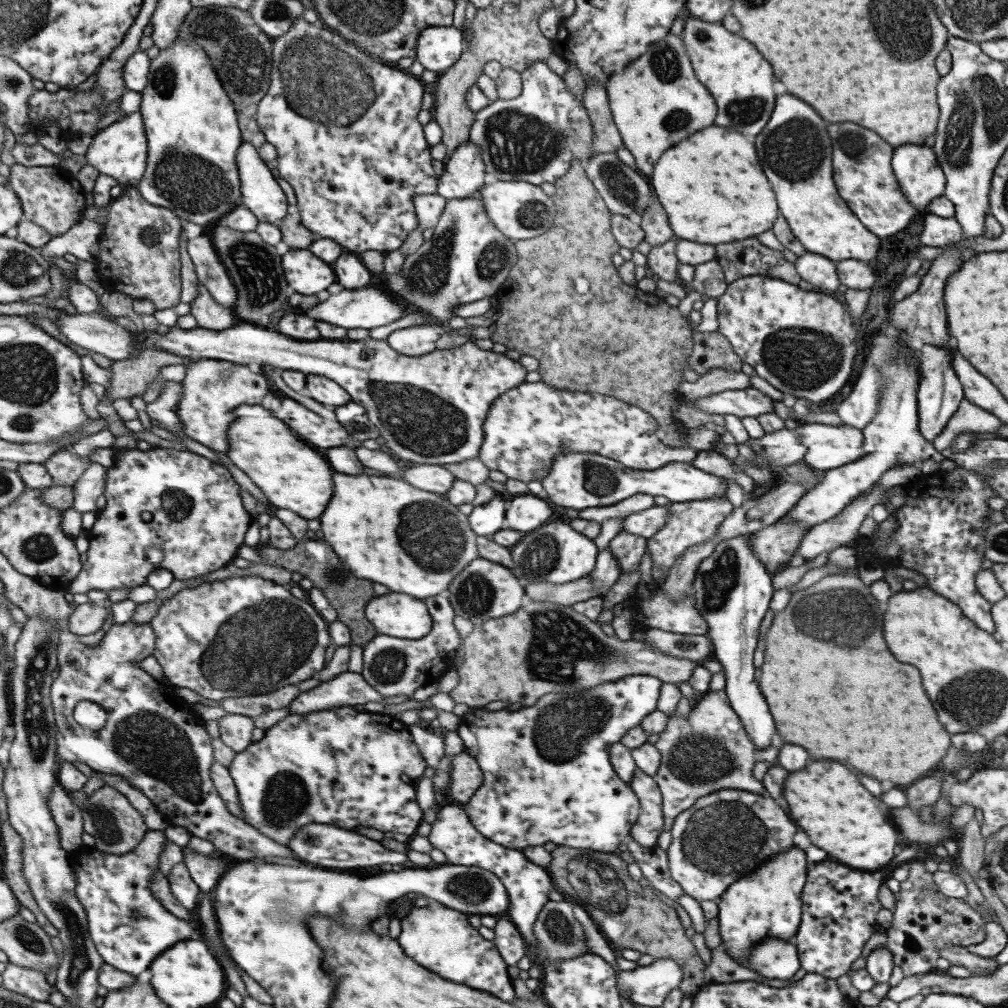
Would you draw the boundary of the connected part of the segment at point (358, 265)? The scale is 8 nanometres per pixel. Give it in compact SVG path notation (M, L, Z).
M343 250L333 261L333 272L337 282L345 290L357 290L367 286L374 280L374 275L364 267L358 254L353 254Z

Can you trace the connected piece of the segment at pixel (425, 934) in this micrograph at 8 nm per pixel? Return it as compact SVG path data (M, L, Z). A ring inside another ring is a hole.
M429 899L427 905L414 906L400 918L401 934L397 936L397 942L413 962L435 972L443 980L465 984L469 988L489 992L503 1002L511 1002L515 996L512 979L507 976L507 966L493 948L493 942L483 940L478 930L467 923L467 917L467 913L451 910Z

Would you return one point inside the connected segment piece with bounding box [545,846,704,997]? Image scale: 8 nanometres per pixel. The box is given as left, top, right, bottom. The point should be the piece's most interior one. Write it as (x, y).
(630, 916)

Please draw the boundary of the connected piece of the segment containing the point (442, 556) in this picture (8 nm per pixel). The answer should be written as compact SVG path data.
M333 472L333 496L329 498L323 514L319 516L319 522L321 522L321 532L323 533L322 540L327 542L333 548L333 552L349 566L349 570L353 572L355 578L365 578L365 580L371 580L371 582L379 582L379 584L387 586L391 592L403 592L403 594L409 594L417 600L423 600L427 596L445 594L445 588L447 588L449 580L479 556L477 555L476 535L469 528L467 517L443 495L415 490L413 486L409 486L401 480L393 480L393 478L385 478L385 476L359 476L359 474L357 476L347 476L347 474Z

